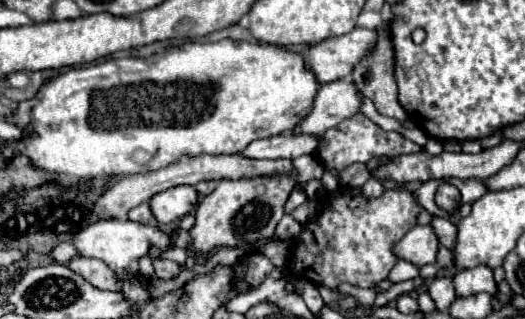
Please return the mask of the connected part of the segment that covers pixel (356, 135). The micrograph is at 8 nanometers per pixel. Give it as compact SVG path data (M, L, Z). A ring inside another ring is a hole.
M357 113L351 119L341 121L341 125L327 129L321 135L321 147L317 149L317 157L325 167L325 173L321 178L322 185L329 193L338 190L340 179L335 178L329 173L329 170L343 171L345 167L349 167L353 163L367 163L373 157L381 157L381 155L399 157L399 155L409 155L409 153L417 153L417 151L421 151L421 147L417 143L413 143L411 139L405 139L397 131L383 131L379 125L375 125L363 113Z

